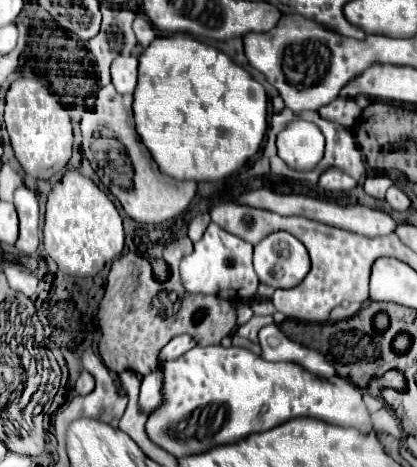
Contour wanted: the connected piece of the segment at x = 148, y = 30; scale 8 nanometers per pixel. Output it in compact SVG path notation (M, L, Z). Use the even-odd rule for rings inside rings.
M138 16L138 18L134 20L134 32L136 32L138 42L140 42L144 48L148 48L150 42L156 38L156 32L154 32L152 24L150 24L144 16Z

